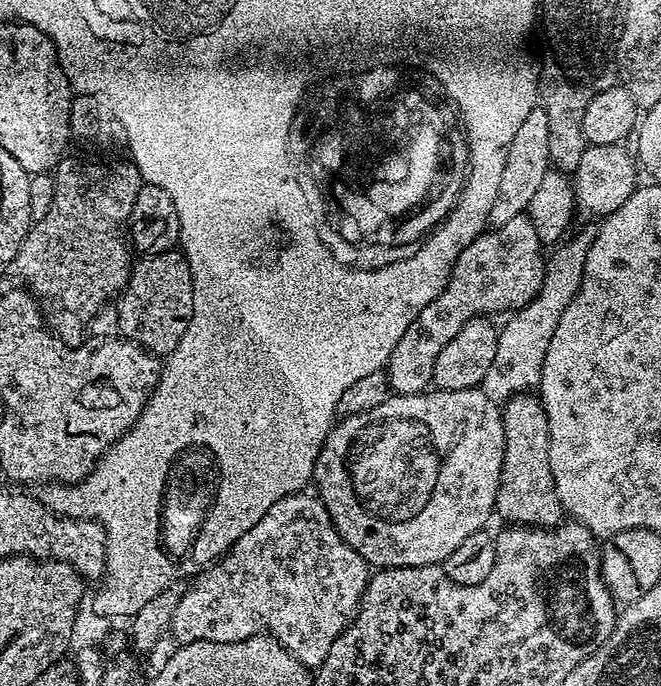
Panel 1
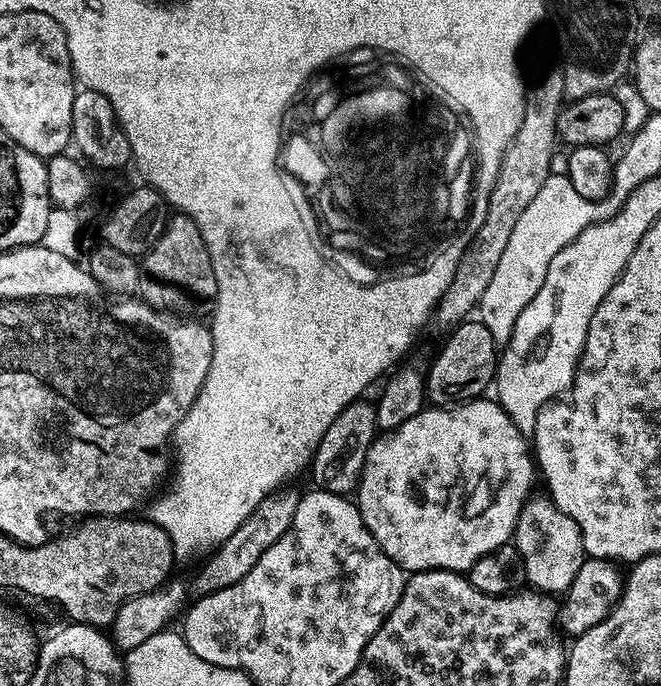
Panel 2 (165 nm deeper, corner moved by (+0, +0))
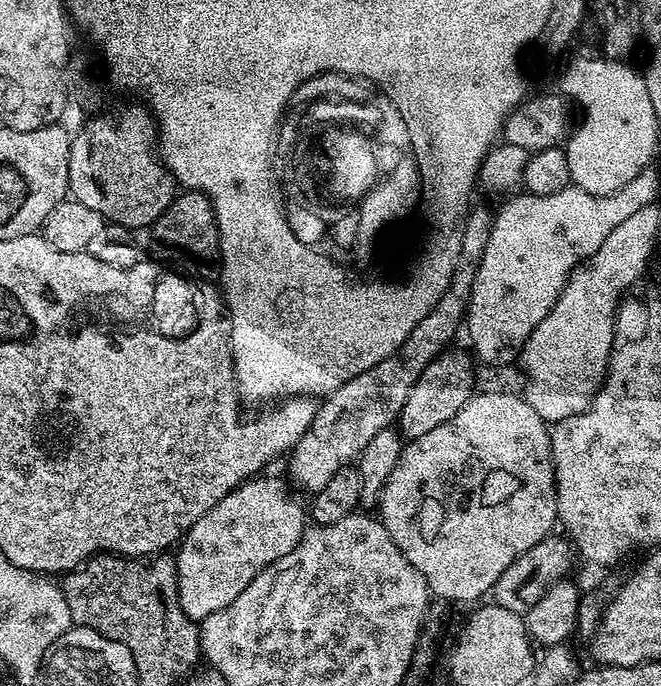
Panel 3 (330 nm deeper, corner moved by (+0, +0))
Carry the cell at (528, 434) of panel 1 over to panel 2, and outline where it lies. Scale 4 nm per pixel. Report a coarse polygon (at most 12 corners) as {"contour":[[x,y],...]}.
{"contour":[[547,494],[529,495],[512,540],[533,589],[571,588],[582,534]]}

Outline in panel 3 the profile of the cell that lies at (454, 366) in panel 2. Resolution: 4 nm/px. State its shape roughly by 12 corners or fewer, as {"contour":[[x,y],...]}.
{"contour":[[473,357],[422,370],[395,427],[405,441],[450,422],[474,394]]}

